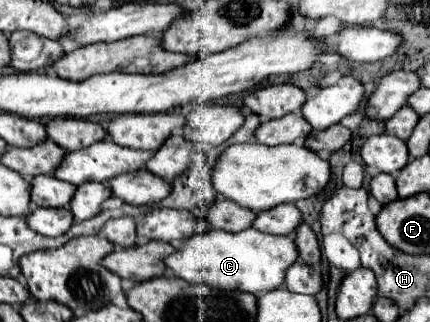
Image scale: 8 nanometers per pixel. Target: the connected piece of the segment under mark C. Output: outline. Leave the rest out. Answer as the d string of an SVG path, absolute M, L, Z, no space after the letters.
M253 227L227 233L227 231L207 231L183 241L173 255L165 259L167 269L189 283L207 283L209 287L225 287L231 291L247 293L267 293L285 287L285 271L297 261L297 245L291 235L277 237L261 233Z

